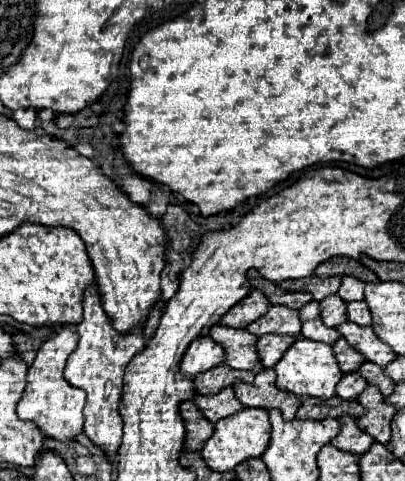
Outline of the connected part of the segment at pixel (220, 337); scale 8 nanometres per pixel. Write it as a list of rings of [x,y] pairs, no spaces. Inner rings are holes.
[[[215,325],[209,335],[223,345],[227,365],[231,365],[233,369],[249,369],[253,373],[261,373],[261,369],[265,369],[257,355],[257,337],[247,329]]]

